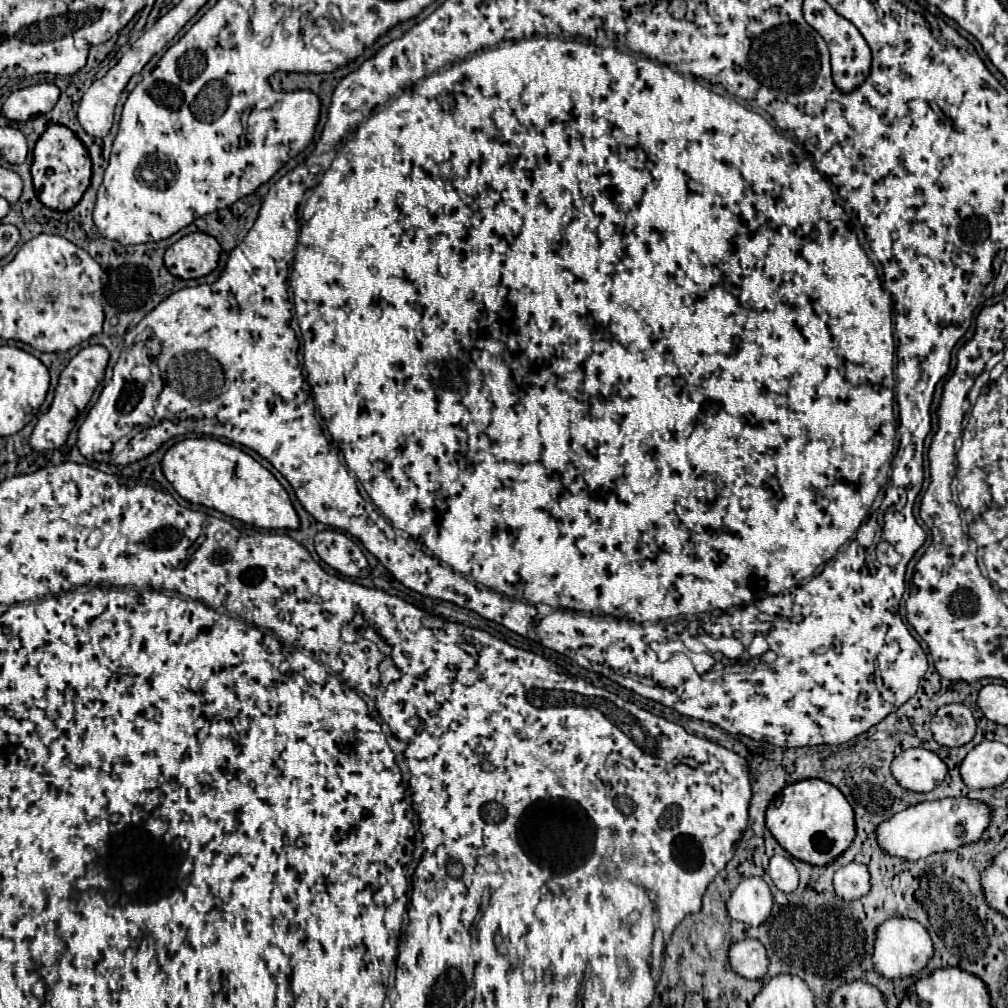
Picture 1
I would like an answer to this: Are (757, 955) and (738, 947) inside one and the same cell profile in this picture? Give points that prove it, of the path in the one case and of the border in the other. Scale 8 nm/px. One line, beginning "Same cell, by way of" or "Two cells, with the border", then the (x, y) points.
Same cell, by way of (746, 958)

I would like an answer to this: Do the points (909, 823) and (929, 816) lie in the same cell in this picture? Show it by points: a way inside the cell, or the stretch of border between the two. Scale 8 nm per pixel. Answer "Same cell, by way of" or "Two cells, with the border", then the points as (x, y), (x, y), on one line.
Same cell, by way of (919, 816)

